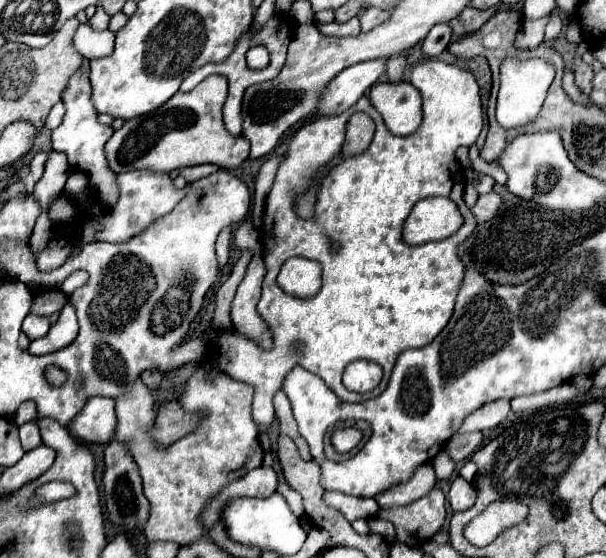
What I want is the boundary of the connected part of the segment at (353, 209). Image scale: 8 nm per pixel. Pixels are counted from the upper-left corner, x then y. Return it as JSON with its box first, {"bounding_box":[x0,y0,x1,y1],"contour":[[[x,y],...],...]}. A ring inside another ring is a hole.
{"bounding_box":[208,60,482,428],"contour":[[[424,60],[428,64],[416,64],[410,72],[408,82],[414,84],[420,90],[423,103],[422,126],[410,134],[410,136],[394,136],[388,132],[382,116],[372,108],[370,100],[362,96],[354,106],[350,106],[346,112],[334,118],[316,118],[310,124],[306,122],[296,136],[290,140],[288,150],[286,150],[286,160],[280,164],[274,186],[268,194],[266,200],[266,212],[264,212],[264,222],[260,228],[260,240],[264,246],[264,264],[266,264],[266,276],[262,284],[262,298],[258,302],[258,314],[262,320],[270,326],[274,334],[274,348],[272,350],[262,350],[256,342],[244,338],[240,332],[234,328],[222,330],[216,336],[216,344],[210,346],[208,350],[212,352],[214,348],[214,358],[218,366],[222,368],[224,374],[238,378],[250,386],[254,386],[254,406],[252,406],[252,416],[256,426],[268,428],[274,420],[274,406],[272,406],[272,396],[282,388],[284,376],[300,364],[306,370],[314,370],[316,376],[320,376],[326,386],[338,394],[340,400],[344,402],[366,402],[372,396],[378,394],[356,394],[344,388],[340,384],[344,368],[354,362],[354,360],[372,360],[378,362],[384,370],[382,378],[382,388],[386,388],[390,380],[390,372],[394,368],[394,362],[400,352],[408,348],[422,348],[430,344],[442,328],[448,324],[452,310],[454,310],[454,300],[460,288],[460,282],[464,278],[464,264],[456,256],[458,244],[462,244],[476,228],[476,218],[472,216],[470,208],[464,204],[464,186],[466,178],[462,182],[462,166],[456,164],[456,150],[460,146],[472,146],[476,138],[480,136],[482,130],[482,104],[480,104],[480,92],[474,76],[468,70],[462,70],[452,64],[444,64],[442,60]],[[354,112],[366,112],[374,122],[376,122],[376,134],[372,138],[372,144],[366,152],[356,154],[352,158],[344,158],[340,164],[330,168],[330,172],[324,176],[320,190],[318,190],[318,200],[314,208],[314,218],[300,218],[294,214],[294,200],[308,188],[312,174],[324,166],[332,156],[340,154],[342,148],[342,138],[344,138],[344,128],[346,120]],[[428,196],[446,196],[456,202],[464,224],[460,226],[458,232],[454,232],[454,240],[436,240],[436,242],[426,242],[420,246],[408,246],[402,240],[402,224],[408,218],[412,206]],[[292,256],[302,256],[302,258],[312,258],[322,264],[322,288],[316,296],[298,300],[298,304],[290,304],[292,298],[286,294],[278,282],[276,276],[282,268],[282,264],[292,258]],[[294,342],[302,344],[302,352],[296,354],[292,350]]]}

